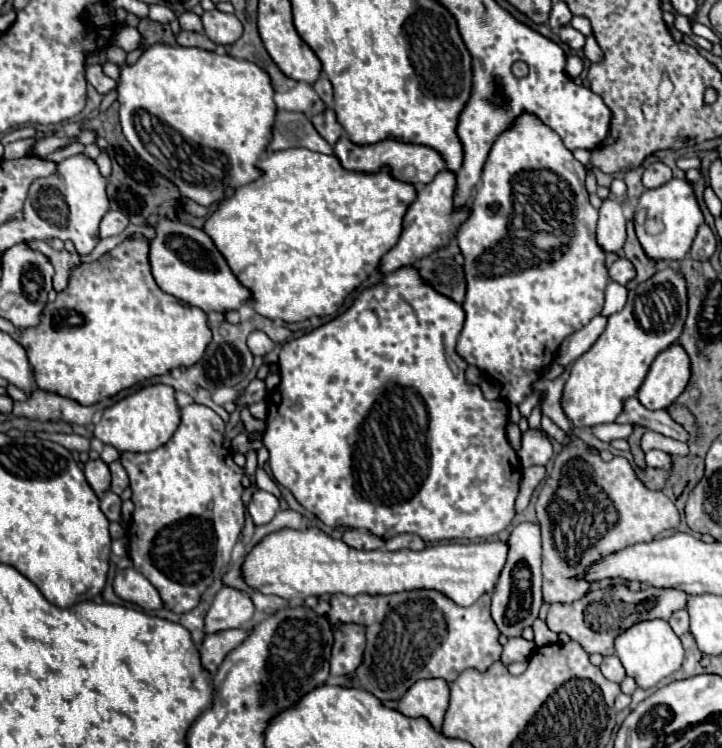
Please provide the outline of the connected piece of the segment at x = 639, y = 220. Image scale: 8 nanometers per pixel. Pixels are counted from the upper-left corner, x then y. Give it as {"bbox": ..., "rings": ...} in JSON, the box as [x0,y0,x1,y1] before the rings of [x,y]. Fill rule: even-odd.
{"bbox":[635,178,703,260],"rings":[[[673,178],[671,182],[655,188],[655,190],[645,190],[639,198],[637,210],[635,210],[635,232],[639,238],[641,248],[645,254],[655,260],[683,260],[691,248],[691,242],[697,234],[697,228],[703,224],[703,214],[699,210],[699,204],[695,200],[693,188],[687,180],[677,180]],[[649,218],[659,218],[663,222],[663,232],[659,234],[647,234],[645,224]]]}

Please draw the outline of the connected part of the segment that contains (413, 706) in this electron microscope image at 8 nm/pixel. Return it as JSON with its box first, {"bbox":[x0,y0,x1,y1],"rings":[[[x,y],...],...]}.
{"bbox":[397,678,449,732],"rings":[[[441,678],[415,682],[411,690],[399,700],[397,712],[407,718],[427,718],[429,724],[441,732],[441,722],[449,702],[449,684]]]}

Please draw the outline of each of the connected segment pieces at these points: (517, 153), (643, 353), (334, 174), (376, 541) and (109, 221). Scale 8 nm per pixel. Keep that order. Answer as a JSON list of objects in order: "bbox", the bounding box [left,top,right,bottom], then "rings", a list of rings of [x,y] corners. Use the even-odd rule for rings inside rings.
[{"bbox":[457,114,609,404],"rings":[[[523,114],[519,116],[519,122],[515,122],[515,126],[507,132],[503,132],[491,152],[489,158],[485,162],[483,168],[483,176],[479,180],[479,184],[475,186],[473,198],[469,202],[471,214],[469,218],[461,224],[459,232],[457,232],[457,240],[459,240],[459,248],[465,256],[465,274],[467,274],[467,298],[463,302],[465,308],[465,326],[459,334],[457,340],[457,352],[471,364],[477,366],[481,370],[485,370],[493,380],[497,380],[501,384],[501,396],[509,402],[509,404],[519,404],[523,402],[523,398],[527,394],[531,394],[531,384],[543,374],[543,370],[555,360],[555,350],[559,348],[559,344],[571,336],[573,332],[581,330],[591,318],[595,318],[597,314],[601,314],[603,308],[603,290],[609,282],[609,274],[605,268],[605,254],[603,250],[599,250],[597,242],[595,242],[595,226],[597,226],[597,210],[591,206],[589,202],[589,192],[585,190],[585,166],[579,164],[575,160],[575,156],[565,148],[563,140],[549,130],[545,124],[541,124],[535,116],[531,114]]]},{"bbox":[561,266,687,428],"rings":[[[669,266],[659,268],[649,280],[641,282],[635,290],[629,290],[625,308],[609,316],[607,328],[599,340],[571,366],[561,404],[573,426],[589,428],[615,422],[617,414],[623,410],[623,402],[637,396],[657,354],[679,340],[687,318],[687,304],[685,276]]]},{"bbox":[203,148,415,322],"rings":[[[307,148],[273,152],[257,164],[257,170],[261,172],[257,180],[239,186],[231,198],[219,202],[217,210],[205,220],[203,232],[225,256],[237,280],[251,292],[247,306],[257,314],[283,322],[333,316],[345,296],[371,276],[379,268],[381,256],[397,244],[405,210],[415,200],[415,188],[393,180],[387,168],[377,176],[347,172],[335,156]]]},{"bbox":[343,530,385,550],"rings":[[[345,530],[343,542],[357,550],[377,550],[377,548],[385,546],[385,540],[371,534],[369,530]]]},{"bbox":[99,210,129,240],"rings":[[[111,210],[111,212],[107,212],[103,216],[103,220],[99,224],[99,238],[103,240],[103,238],[109,238],[109,236],[117,236],[127,228],[127,224],[129,222],[127,222],[127,218],[123,214]]]}]

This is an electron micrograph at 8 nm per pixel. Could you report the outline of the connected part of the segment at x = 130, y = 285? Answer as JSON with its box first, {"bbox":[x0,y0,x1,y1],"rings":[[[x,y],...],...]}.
{"bbox":[17,238,211,406],"rings":[[[139,238],[121,242],[97,262],[79,264],[71,272],[67,288],[57,294],[55,302],[45,304],[41,322],[33,328],[19,330],[17,342],[27,350],[33,382],[39,390],[89,406],[151,376],[193,366],[203,356],[207,342],[211,342],[211,330],[203,310],[183,304],[155,286],[147,266],[147,238]]]}

